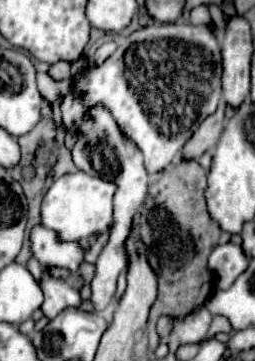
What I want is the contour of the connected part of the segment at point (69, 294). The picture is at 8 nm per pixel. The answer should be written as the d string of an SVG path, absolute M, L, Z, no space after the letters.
M43 267L43 277L41 277L41 289L45 293L45 301L41 305L41 311L45 317L53 319L67 307L79 307L81 305L81 295L77 289L73 289L67 281L57 279L49 273L49 267Z

